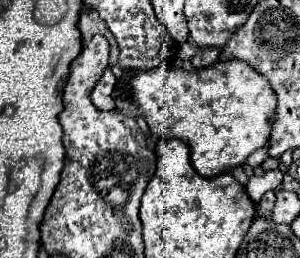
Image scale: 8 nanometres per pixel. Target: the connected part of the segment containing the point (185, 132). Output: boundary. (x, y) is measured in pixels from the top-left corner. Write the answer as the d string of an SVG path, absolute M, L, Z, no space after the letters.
M245 61L213 63L205 69L149 69L131 79L131 97L141 109L157 141L181 139L189 143L191 165L201 177L217 177L245 163L245 159L269 139L269 117L277 107L277 95Z

